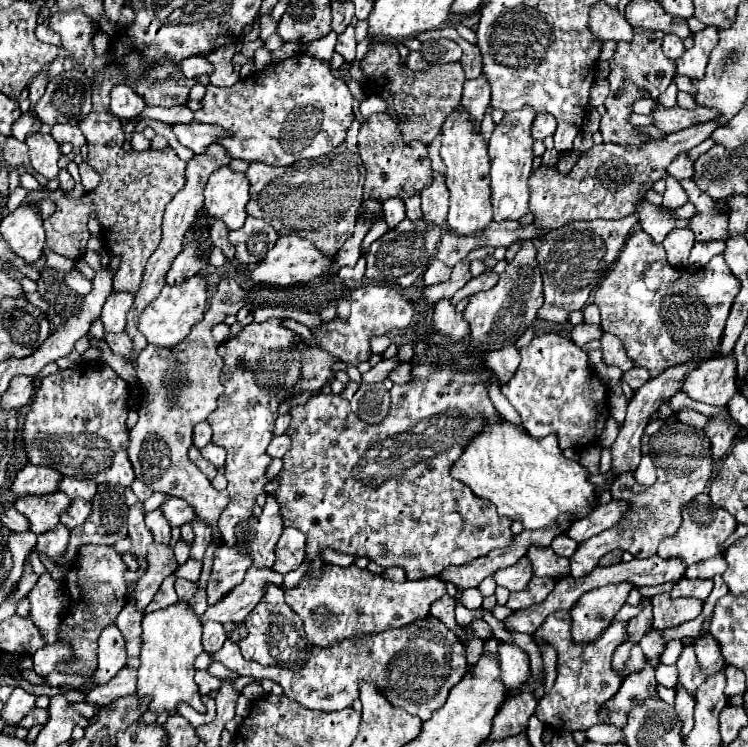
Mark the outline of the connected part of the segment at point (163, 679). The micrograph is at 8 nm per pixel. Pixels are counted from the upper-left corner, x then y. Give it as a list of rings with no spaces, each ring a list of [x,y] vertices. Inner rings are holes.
[[[173,603],[167,609],[145,613],[143,615],[143,649],[141,649],[141,667],[137,671],[137,695],[151,697],[151,711],[157,713],[175,713],[175,705],[185,701],[197,711],[205,711],[199,695],[199,687],[193,681],[195,667],[193,661],[203,653],[201,645],[201,621],[189,603]]]

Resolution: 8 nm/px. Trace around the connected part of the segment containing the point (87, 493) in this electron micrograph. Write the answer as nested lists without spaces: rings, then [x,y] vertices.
[[[65,477],[65,479],[59,483],[59,491],[63,491],[69,499],[81,497],[81,499],[91,501],[93,495],[95,495],[95,489],[97,489],[97,485],[91,483],[91,479],[73,479],[73,477]]]

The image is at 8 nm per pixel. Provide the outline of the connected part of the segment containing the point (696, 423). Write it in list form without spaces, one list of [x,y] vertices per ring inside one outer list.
[[[689,407],[679,409],[679,411],[677,411],[677,419],[679,419],[681,423],[693,425],[693,427],[697,427],[697,429],[703,429],[703,427],[705,427],[705,423],[707,423],[707,417],[705,417],[705,415],[701,415],[699,411],[689,409]]]

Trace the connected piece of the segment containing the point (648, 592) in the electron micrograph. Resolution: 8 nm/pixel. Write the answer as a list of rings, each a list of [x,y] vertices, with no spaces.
[[[665,583],[663,585],[658,585],[655,587],[643,586],[638,587],[641,595],[643,597],[652,598],[659,593],[665,593],[671,591],[671,589],[676,585],[676,583]]]

